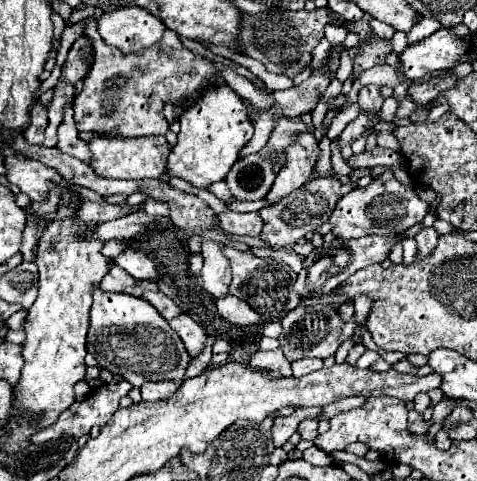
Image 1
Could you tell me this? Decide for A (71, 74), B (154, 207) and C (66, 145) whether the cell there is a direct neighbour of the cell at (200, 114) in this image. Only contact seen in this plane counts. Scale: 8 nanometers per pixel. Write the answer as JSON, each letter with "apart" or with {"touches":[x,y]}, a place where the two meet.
{"A":"apart","B":"apart","C":"apart"}

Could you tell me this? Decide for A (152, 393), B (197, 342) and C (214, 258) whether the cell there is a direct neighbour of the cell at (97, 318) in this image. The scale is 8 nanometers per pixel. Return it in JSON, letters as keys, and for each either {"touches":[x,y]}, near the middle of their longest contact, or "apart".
{"A":{"touches":[160,380]},"B":{"touches":[180,338]},"C":"apart"}

